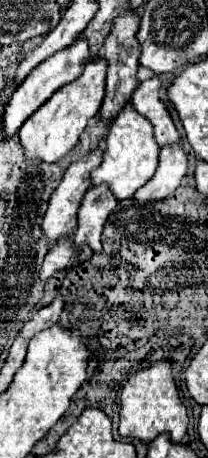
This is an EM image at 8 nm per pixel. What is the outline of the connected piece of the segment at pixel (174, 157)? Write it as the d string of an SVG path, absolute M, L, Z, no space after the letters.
M164 145L160 149L160 163L154 177L136 191L136 199L146 201L162 201L170 193L176 191L182 177L186 175L188 159L182 145Z

